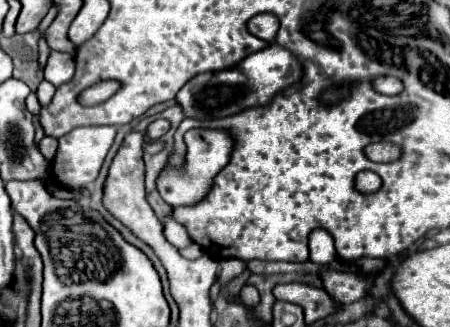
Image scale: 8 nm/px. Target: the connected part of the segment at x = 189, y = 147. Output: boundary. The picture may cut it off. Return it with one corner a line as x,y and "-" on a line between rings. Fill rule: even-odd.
192,129
184,135
186,141
186,163
182,169
166,167
158,177
158,191
168,205
192,205
198,203
212,185
212,177
230,161
234,137
228,129

